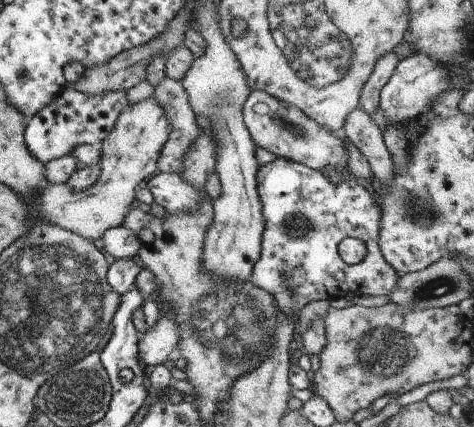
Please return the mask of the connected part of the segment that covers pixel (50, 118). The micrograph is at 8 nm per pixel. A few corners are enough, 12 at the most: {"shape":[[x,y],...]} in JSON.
{"shape":[[64,88],[28,121],[28,153],[44,165],[97,147],[127,106]]}

